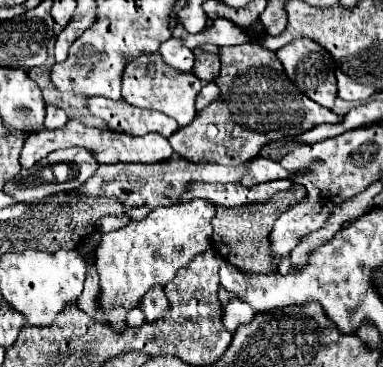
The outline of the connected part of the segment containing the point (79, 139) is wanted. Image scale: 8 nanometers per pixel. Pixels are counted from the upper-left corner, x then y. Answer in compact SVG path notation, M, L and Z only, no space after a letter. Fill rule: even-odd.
M70 119L64 127L58 127L58 129L46 129L44 127L38 133L30 133L26 137L22 153L20 153L20 165L30 169L40 159L50 155L52 151L64 149L64 147L74 147L74 145L92 149L94 155L98 157L98 161L102 161L102 163L154 163L154 161L166 161L172 157L172 149L170 149L168 139L158 135L158 133L148 133L144 137L130 137L124 133L114 133L112 129L106 129L106 125L86 127L78 119Z

